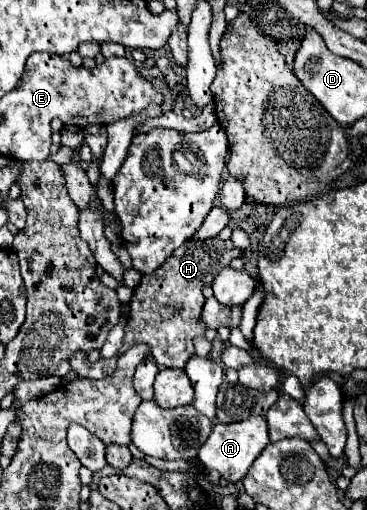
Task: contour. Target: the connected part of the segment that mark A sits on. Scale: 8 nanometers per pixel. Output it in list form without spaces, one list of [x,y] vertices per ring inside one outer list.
[[[252,416],[248,420],[232,422],[232,424],[214,424],[212,434],[208,436],[208,440],[198,450],[198,458],[208,470],[216,470],[224,478],[228,478],[230,482],[238,482],[246,476],[248,468],[258,458],[258,454],[266,448],[268,442],[270,442],[268,440],[268,428],[266,428],[264,418],[260,418],[260,416]]]

